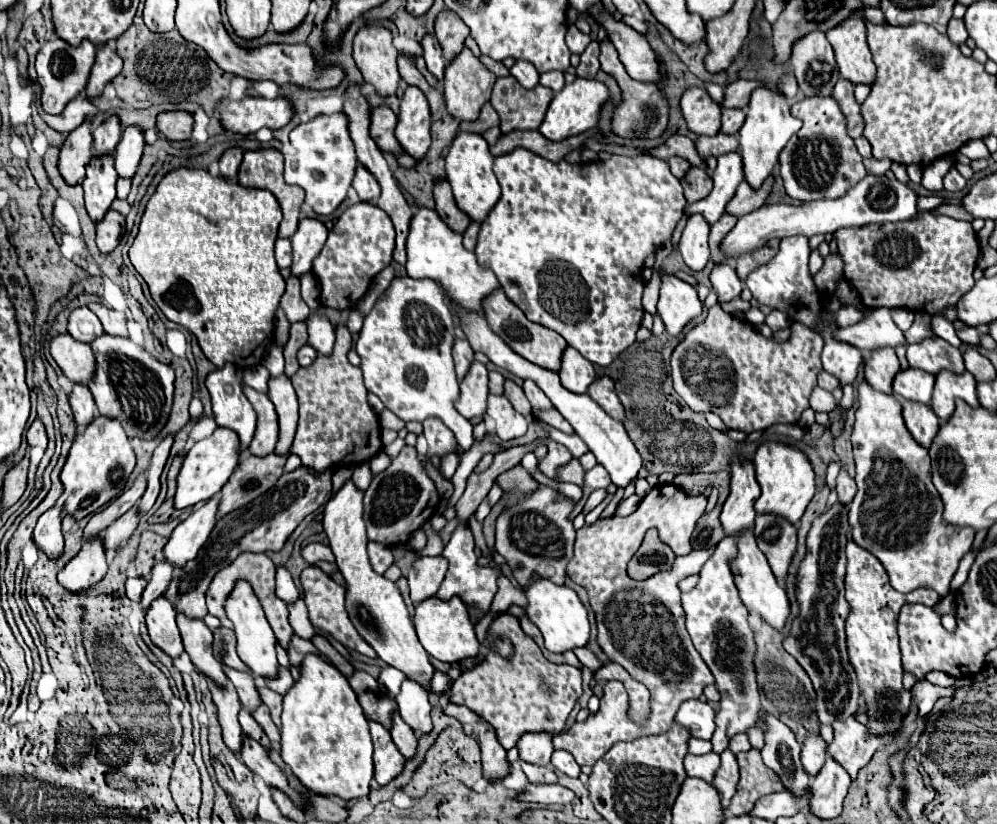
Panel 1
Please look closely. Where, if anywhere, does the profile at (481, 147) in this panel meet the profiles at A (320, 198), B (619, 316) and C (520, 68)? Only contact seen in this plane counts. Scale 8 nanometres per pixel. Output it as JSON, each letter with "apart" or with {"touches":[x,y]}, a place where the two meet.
{"A":"apart","B":{"touches":[499,188]},"C":"apart"}

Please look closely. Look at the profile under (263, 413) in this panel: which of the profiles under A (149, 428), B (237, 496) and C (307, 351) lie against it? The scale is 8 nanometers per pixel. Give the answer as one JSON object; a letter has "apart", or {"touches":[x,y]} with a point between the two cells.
{"A":"apart","B":{"touches":[258,455]},"C":"apart"}

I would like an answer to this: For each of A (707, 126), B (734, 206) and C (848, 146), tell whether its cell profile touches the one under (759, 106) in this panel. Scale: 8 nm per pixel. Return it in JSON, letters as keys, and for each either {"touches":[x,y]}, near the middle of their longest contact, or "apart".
{"A":"apart","B":{"touches":[760,184]},"C":{"touches":[790,138]}}

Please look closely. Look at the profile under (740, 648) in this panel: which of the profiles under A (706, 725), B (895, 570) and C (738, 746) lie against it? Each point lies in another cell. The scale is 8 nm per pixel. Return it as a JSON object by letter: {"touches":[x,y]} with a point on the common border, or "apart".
{"A":{"touches":[715,726]},"B":"apart","C":{"touches":[732,736]}}

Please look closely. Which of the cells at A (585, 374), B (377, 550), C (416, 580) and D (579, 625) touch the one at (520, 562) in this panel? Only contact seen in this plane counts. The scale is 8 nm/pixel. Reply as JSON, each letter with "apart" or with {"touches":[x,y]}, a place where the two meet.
{"A":"apart","B":"apart","C":"apart","D":{"touches":[542,577]}}

